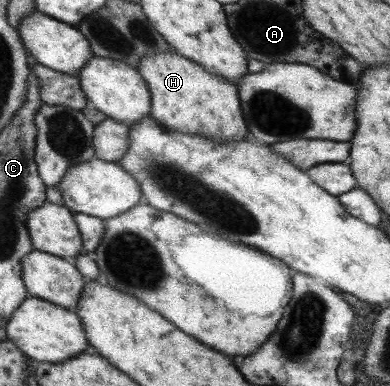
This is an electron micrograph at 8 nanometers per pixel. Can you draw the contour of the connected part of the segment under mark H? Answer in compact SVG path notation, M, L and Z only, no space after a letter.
M172 51L146 54L137 63L136 70L150 93L149 117L162 128L182 134L198 134L217 142L245 140L247 124L234 84L210 74L200 65Z

